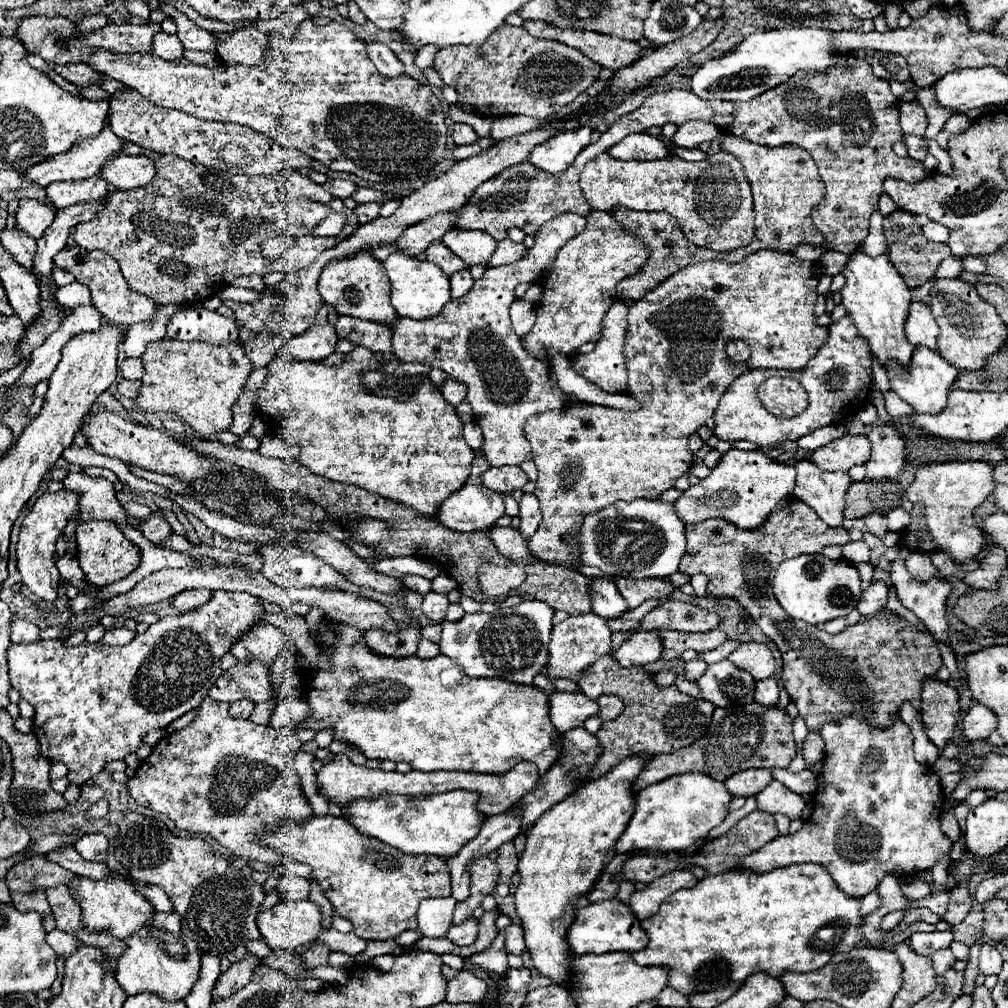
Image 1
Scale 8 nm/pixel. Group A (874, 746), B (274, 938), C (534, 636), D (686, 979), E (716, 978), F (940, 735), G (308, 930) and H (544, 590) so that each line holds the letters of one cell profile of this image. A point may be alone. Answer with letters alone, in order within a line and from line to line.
A
B G
C
D E
F
H

